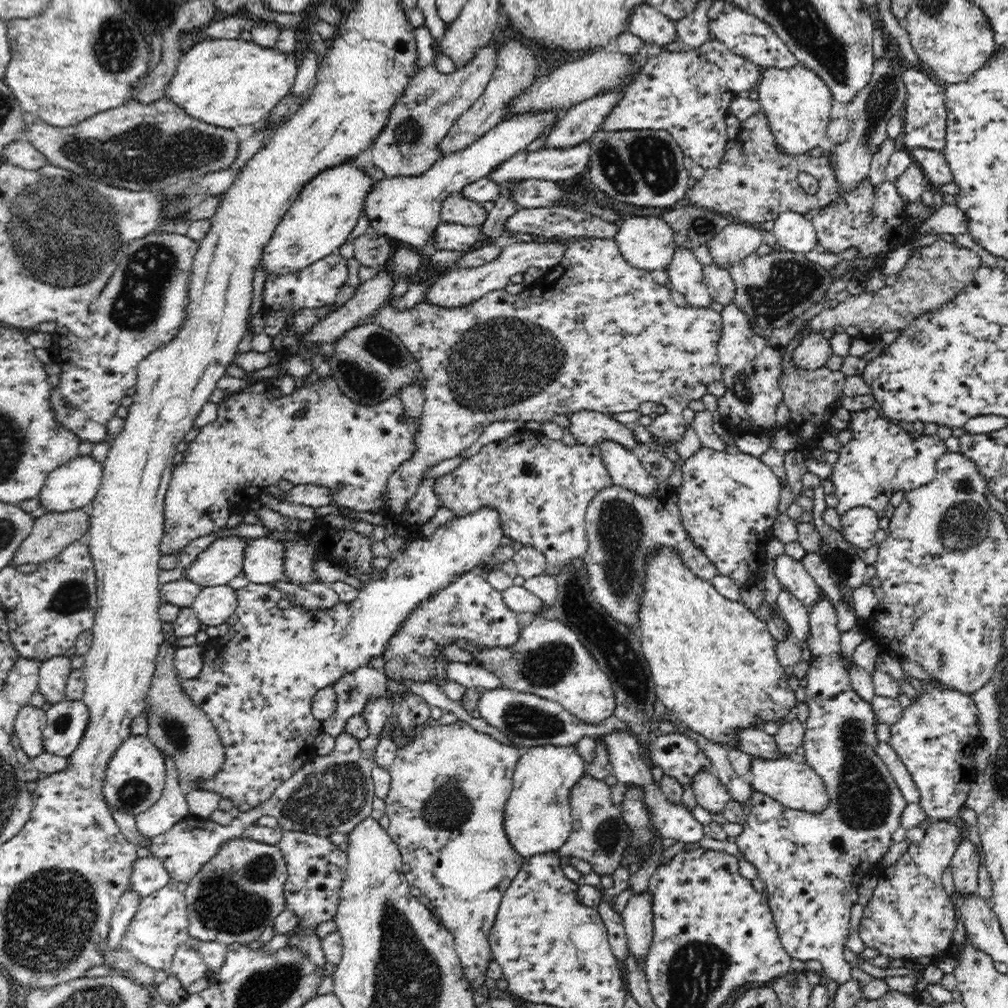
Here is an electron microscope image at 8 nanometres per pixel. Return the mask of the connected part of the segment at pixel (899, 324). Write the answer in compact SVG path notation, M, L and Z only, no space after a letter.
M938 239L930 246L916 248L898 273L898 280L891 286L886 285L877 292L863 289L857 295L836 308L825 309L809 320L809 328L828 330L834 326L844 328L853 326L860 337L879 338L883 332L905 331L918 317L944 308L952 302L975 279L976 271L982 266L978 253L960 244Z

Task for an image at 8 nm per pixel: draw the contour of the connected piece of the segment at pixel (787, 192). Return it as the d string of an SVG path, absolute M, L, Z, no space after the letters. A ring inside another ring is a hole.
M764 110L758 111L750 116L748 120L741 122L740 130L735 139L729 145L720 164L713 168L706 169L702 179L693 182L688 190L687 199L697 207L710 209L716 213L726 213L734 218L742 220L742 224L762 227L765 222L776 220L778 214L792 211L800 214L816 213L817 210L824 209L833 201L839 199L839 190L835 178L835 168L832 164L830 151L816 157L804 154L788 154L778 145L774 134L772 134L767 114ZM801 173L810 174L819 183L820 189L816 194L806 194L798 182Z

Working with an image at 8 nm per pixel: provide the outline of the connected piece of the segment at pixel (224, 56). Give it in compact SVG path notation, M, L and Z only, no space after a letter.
M202 39L178 60L176 72L166 86L166 97L188 116L216 127L233 129L262 122L270 110L293 88L298 62L293 53L282 53L272 47L261 47L242 39Z

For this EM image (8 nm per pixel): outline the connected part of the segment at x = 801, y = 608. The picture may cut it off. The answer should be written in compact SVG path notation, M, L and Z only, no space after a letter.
M782 589L777 596L777 608L785 618L790 630L790 637L796 642L810 640L809 608L806 608L792 593Z

